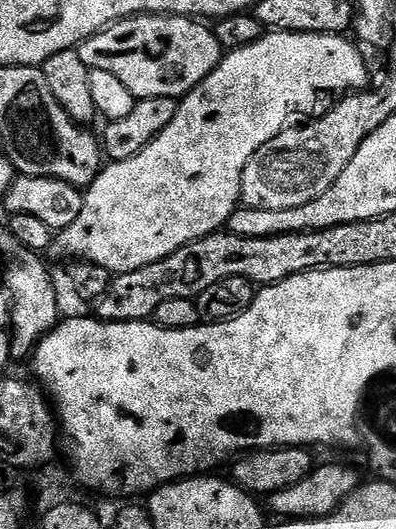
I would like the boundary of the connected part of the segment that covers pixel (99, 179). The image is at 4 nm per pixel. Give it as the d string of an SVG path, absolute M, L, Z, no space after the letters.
M268 31L252 45L241 45L239 49L225 52L220 58L219 67L206 79L202 79L202 83L198 83L198 87L194 87L177 104L174 119L162 131L162 135L158 135L141 153L134 155L134 159L113 161L101 168L84 193L82 215L78 215L78 219L74 219L74 223L70 223L70 227L59 230L55 234L55 248L57 250L60 248L68 256L68 259L98 263L102 267L111 269L113 274L119 275L134 271L138 267L146 267L158 259L166 259L166 255L178 251L178 247L182 247L194 239L202 239L206 235L223 230L227 226L228 220L231 219L232 212L241 204L240 179L242 171L248 160L254 155L254 151L258 151L263 145L275 139L279 133L283 133L286 126L291 122L288 120L295 113L313 113L313 118L319 119L328 113L328 110L336 104L339 98L351 94L353 91L363 90L369 84L370 69L368 71L367 67L364 66L363 55L347 41L348 39L347 36L335 33L278 33Z

